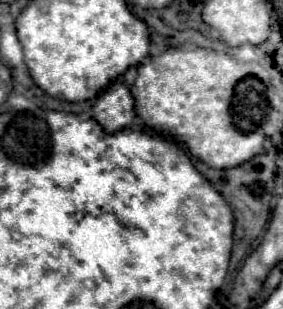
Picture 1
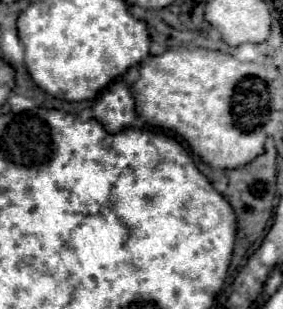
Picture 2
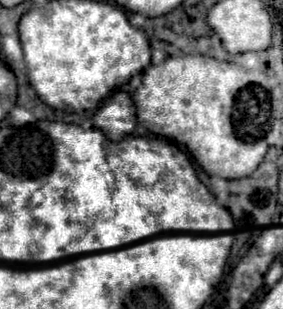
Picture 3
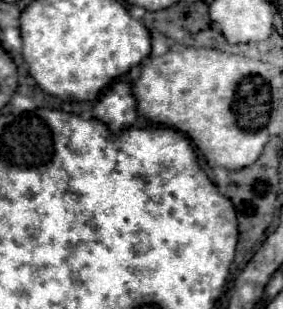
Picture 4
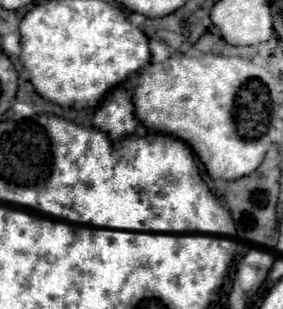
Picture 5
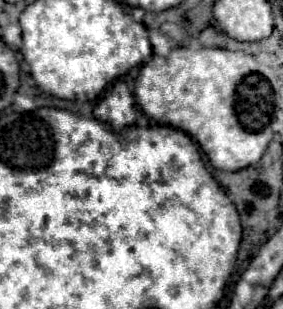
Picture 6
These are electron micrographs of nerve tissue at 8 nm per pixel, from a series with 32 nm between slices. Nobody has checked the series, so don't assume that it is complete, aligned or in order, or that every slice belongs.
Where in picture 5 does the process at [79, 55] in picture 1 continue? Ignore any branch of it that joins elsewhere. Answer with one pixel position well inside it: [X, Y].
[76, 49]

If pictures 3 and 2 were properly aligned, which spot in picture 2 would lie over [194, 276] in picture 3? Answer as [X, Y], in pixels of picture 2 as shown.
[195, 290]

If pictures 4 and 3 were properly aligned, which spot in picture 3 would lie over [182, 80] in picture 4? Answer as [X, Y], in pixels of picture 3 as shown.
[182, 89]

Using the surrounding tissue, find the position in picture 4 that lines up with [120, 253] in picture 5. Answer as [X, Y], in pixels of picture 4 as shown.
[119, 261]

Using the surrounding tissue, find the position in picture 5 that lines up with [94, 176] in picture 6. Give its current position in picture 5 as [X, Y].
[93, 187]

